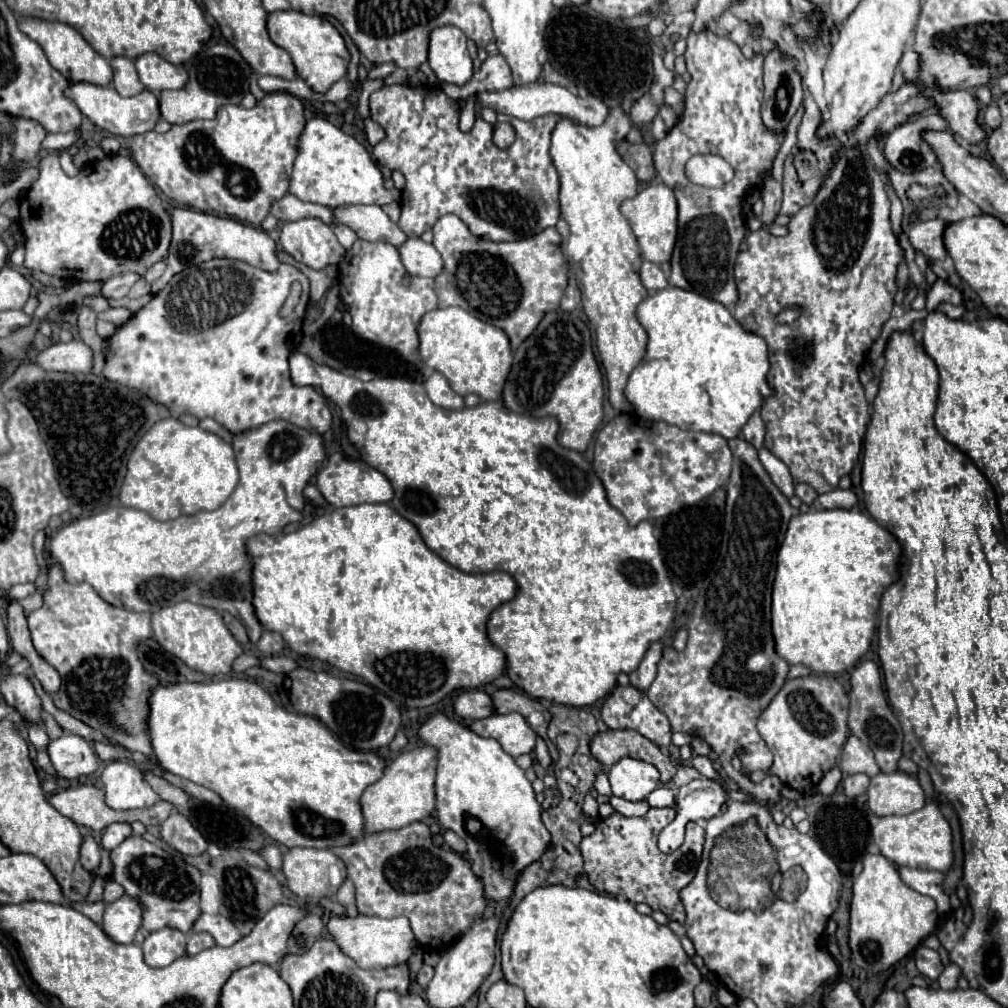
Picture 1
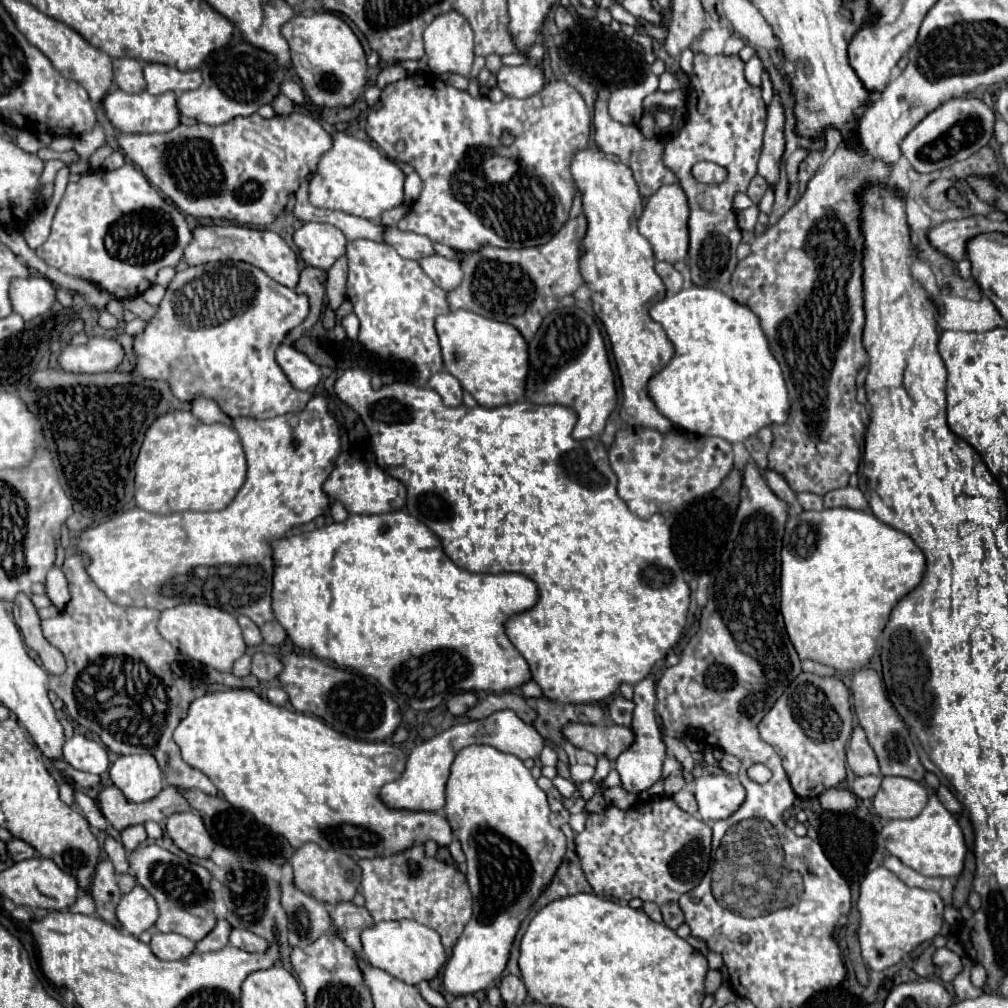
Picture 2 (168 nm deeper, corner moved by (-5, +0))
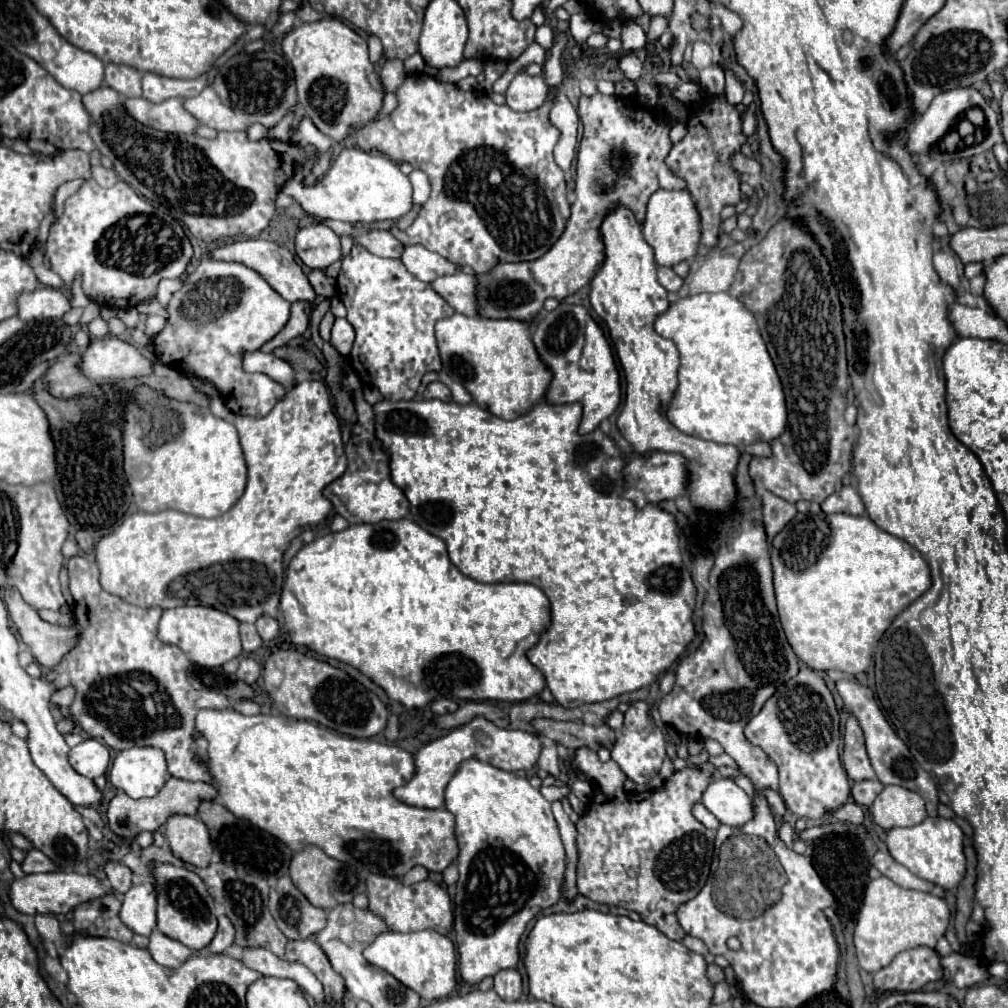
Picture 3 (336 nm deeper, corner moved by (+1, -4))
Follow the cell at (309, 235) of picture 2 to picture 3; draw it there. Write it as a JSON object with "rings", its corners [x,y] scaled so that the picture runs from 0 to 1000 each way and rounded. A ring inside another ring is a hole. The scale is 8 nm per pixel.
{"rings":[[[308,222],[294,232],[294,254],[306,266],[325,266],[337,256],[337,236],[321,222]]]}

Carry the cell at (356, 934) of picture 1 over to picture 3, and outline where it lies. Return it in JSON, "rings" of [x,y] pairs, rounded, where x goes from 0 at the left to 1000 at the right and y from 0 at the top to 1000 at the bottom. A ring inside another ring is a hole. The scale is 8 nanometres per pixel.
{"rings":[[[381,925],[363,942],[361,950],[385,966],[389,966],[403,980],[415,984],[421,992],[435,992],[444,988],[452,980],[452,942],[446,931],[431,925]]]}

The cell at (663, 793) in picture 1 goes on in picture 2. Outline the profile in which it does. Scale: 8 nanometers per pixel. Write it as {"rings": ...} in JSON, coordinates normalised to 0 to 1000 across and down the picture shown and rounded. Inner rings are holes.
{"rings":[[[675,784],[675,786],[671,786],[667,792],[671,794],[671,798],[673,798],[677,804],[681,804],[681,806],[685,806],[685,808],[690,808],[690,792],[688,792],[688,788],[687,788],[685,784]]]}

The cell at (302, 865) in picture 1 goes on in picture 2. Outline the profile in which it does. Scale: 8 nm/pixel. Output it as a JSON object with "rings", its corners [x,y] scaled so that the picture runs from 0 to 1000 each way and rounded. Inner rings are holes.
{"rings":[[[302,837],[298,839],[292,849],[288,851],[288,857],[292,861],[292,875],[294,879],[312,889],[313,893],[317,895],[323,895],[323,897],[335,897],[335,895],[345,895],[351,891],[351,887],[355,885],[355,879],[357,879],[357,871],[359,871],[359,865],[357,865],[357,859],[355,855],[351,855],[347,849],[343,847],[337,847],[337,845],[329,845],[329,843],[321,843],[317,841],[315,837]]]}

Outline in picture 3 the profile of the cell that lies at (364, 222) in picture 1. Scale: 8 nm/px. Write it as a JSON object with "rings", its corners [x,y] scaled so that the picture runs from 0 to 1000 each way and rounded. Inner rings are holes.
{"rings":[[[417,242],[403,244],[399,250],[399,262],[403,264],[405,270],[409,270],[415,278],[427,280],[431,274],[440,274],[442,270],[456,270],[456,266],[442,256],[435,254],[433,250],[423,248]]]}

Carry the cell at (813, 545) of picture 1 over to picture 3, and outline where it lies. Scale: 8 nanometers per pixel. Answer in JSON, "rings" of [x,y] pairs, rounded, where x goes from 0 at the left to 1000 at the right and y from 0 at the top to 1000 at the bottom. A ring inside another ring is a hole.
{"rings":[[[790,510],[766,536],[766,563],[768,563],[768,586],[772,597],[772,609],[778,623],[778,629],[782,633],[782,639],[786,641],[788,649],[802,659],[806,665],[817,667],[817,665],[835,665],[841,669],[853,669],[857,667],[867,649],[867,641],[879,627],[879,623],[885,619],[885,615],[895,607],[901,599],[905,599],[911,591],[915,591],[923,583],[923,563],[919,556],[913,552],[909,544],[905,544],[901,538],[873,526],[861,512],[843,512],[843,510]]]}

